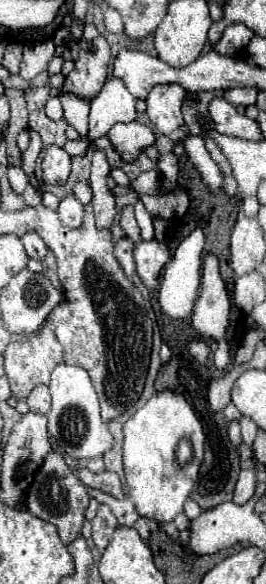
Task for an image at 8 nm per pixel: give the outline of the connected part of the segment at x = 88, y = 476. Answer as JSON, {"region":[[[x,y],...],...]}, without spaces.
{"region":[[[80,468],[78,470],[78,478],[80,482],[86,486],[86,488],[96,488],[96,490],[102,490],[114,498],[124,498],[124,490],[122,490],[122,482],[118,478],[116,472],[100,472],[100,474],[94,474],[90,472],[88,468]]]}

